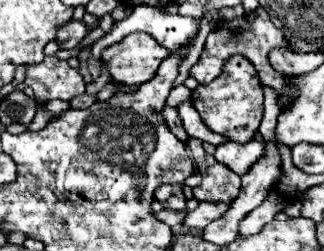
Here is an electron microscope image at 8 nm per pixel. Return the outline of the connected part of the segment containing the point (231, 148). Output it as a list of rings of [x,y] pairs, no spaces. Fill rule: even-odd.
[[[251,140],[247,144],[227,142],[217,146],[215,158],[227,168],[231,168],[235,174],[243,176],[263,156],[263,150],[265,150],[265,142],[259,142],[259,140]]]

